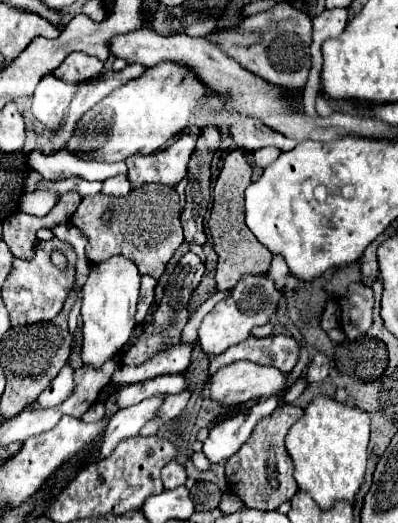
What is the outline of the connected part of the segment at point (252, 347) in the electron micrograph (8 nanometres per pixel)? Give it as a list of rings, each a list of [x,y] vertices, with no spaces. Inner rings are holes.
[[[270,335],[270,337],[248,337],[246,341],[230,347],[222,355],[214,357],[210,363],[208,375],[218,371],[224,365],[236,361],[252,361],[258,365],[272,365],[282,373],[290,373],[298,361],[298,343],[290,335]]]

